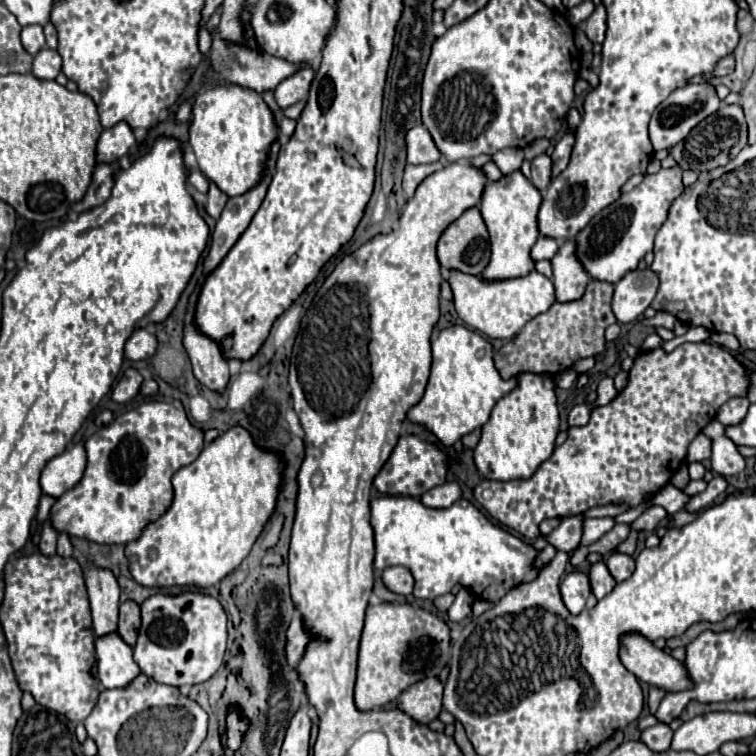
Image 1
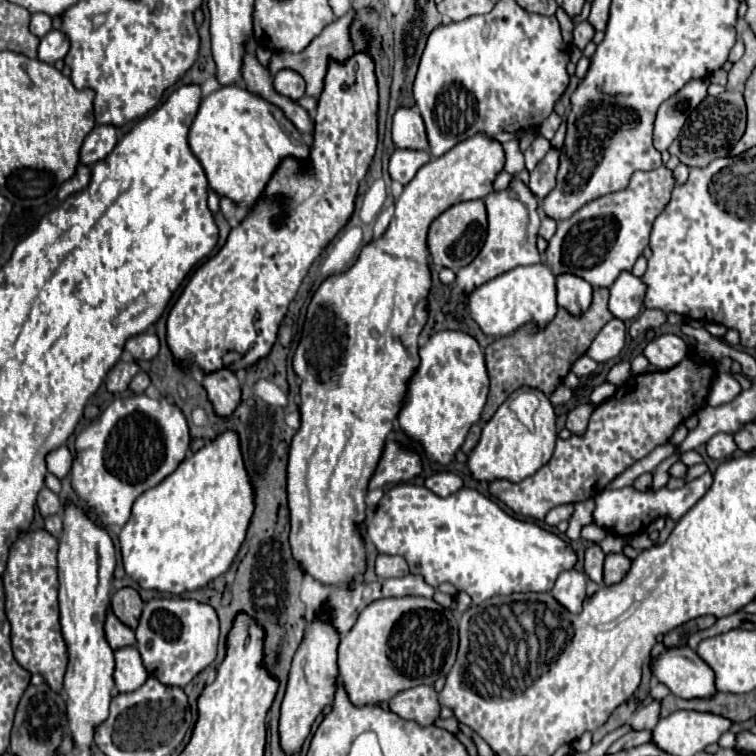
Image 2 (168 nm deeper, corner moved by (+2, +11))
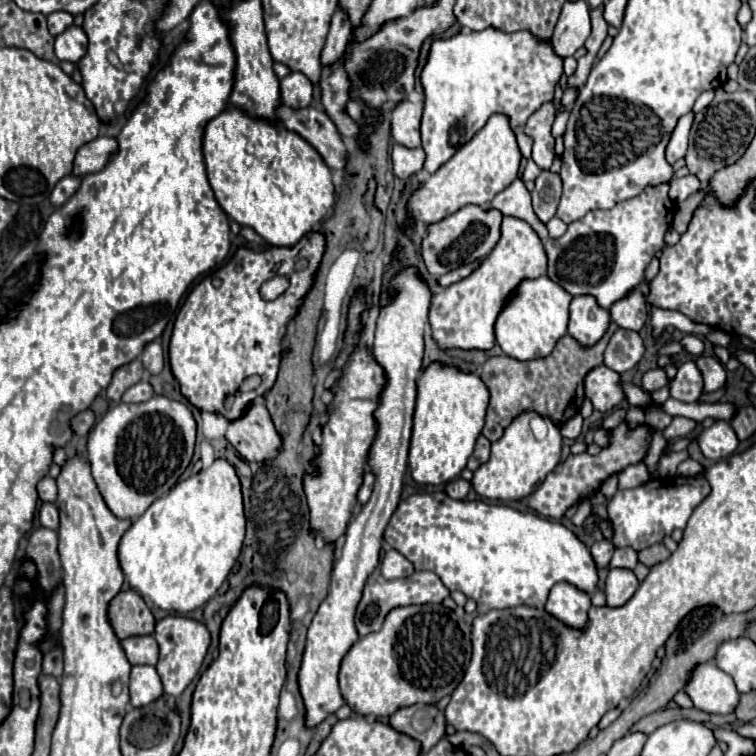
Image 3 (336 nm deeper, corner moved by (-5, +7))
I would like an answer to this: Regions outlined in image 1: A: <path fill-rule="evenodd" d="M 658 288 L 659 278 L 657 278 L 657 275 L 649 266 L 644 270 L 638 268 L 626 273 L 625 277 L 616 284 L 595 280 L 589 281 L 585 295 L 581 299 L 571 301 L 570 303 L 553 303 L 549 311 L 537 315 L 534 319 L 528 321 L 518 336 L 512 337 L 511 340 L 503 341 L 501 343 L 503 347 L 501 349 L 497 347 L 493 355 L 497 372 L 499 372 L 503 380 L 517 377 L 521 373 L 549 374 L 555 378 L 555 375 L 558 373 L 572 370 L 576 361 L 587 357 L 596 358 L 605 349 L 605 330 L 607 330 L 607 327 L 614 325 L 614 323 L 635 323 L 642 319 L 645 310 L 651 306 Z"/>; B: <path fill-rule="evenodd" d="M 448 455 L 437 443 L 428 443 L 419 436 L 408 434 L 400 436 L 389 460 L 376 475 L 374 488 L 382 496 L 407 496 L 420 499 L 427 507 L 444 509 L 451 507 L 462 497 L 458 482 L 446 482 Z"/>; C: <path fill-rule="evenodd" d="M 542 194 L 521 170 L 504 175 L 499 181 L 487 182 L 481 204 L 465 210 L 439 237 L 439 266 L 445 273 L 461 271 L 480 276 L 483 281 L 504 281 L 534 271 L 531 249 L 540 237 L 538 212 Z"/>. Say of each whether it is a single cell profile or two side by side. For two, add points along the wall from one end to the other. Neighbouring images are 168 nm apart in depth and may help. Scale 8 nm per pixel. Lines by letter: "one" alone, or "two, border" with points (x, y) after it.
A: two, border (614, 284), (611, 309), (618, 322)
B: two, border (446, 482), (433, 486), (420, 498)
C: two, border (478, 207), (488, 232), (490, 245), (489, 261), (482, 269), (480, 275)

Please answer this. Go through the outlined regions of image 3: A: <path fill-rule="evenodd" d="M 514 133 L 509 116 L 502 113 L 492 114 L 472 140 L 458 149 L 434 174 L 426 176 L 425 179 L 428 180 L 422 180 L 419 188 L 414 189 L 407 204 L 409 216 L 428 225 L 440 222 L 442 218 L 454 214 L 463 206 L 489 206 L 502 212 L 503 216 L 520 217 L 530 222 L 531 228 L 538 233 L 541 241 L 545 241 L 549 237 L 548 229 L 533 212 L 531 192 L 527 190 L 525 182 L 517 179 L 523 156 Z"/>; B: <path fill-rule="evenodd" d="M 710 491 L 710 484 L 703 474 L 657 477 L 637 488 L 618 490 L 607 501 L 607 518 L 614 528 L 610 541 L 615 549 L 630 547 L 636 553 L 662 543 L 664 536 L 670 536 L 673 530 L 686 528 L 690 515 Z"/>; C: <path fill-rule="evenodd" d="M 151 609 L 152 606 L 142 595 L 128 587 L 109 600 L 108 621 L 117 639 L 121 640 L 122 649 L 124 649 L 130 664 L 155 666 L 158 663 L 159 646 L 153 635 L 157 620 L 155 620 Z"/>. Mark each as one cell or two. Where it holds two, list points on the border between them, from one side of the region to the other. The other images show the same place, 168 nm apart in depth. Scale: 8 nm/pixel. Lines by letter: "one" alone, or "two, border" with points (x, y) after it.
A: two, border (517, 179), (514, 179), (502, 189), (491, 200), (489, 205)
B: one
C: two, border (152, 635), (132, 635), (121, 641)

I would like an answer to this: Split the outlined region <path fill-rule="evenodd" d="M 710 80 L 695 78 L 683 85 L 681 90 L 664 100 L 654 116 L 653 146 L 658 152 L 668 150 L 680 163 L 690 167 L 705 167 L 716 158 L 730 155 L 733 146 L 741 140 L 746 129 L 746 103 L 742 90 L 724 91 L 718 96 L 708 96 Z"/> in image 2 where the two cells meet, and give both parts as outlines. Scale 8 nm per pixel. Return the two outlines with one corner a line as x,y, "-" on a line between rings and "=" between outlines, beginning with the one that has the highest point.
709,77
695,78
662,102
654,116
652,134
653,146
658,152
667,151
679,136
689,114
708,96
709,84
=
742,90
724,91
718,96
707,96
689,114
683,129
668,152
690,167
705,167
716,158
730,155
733,146
741,140
746,129
746,103

